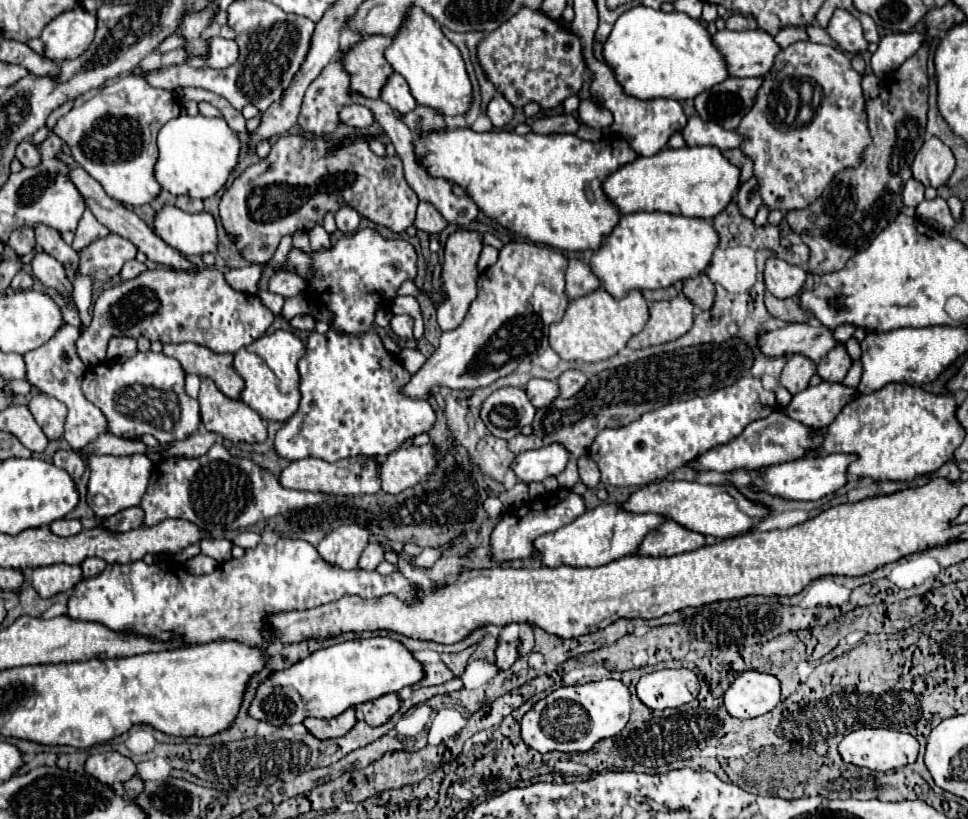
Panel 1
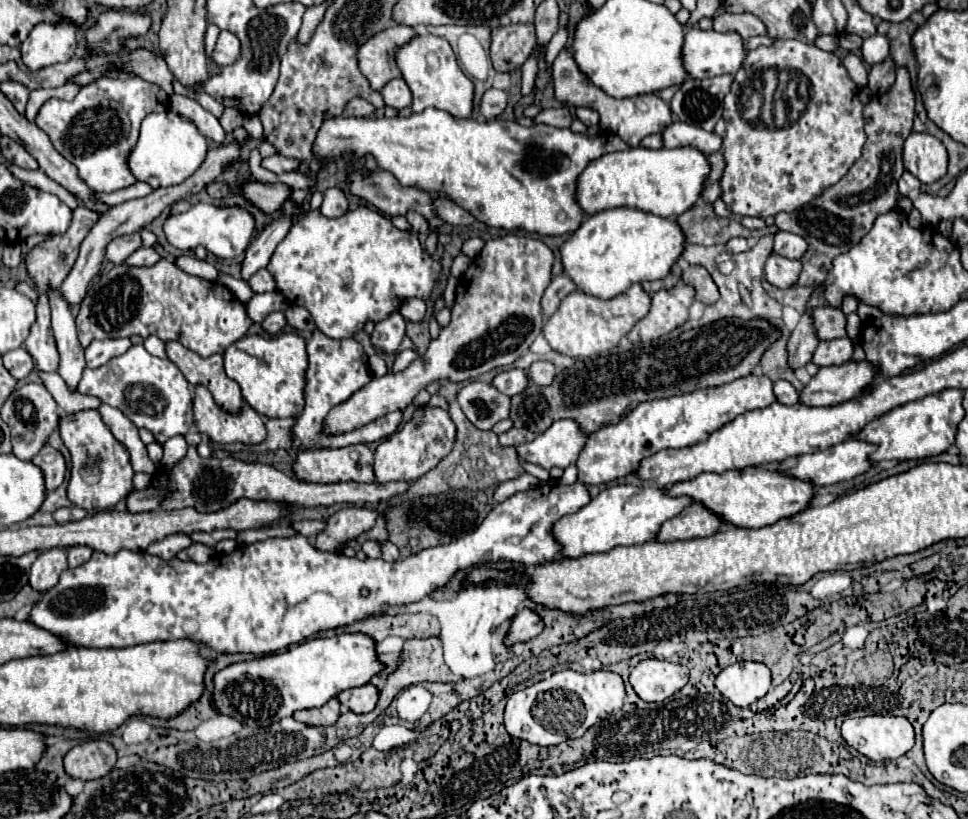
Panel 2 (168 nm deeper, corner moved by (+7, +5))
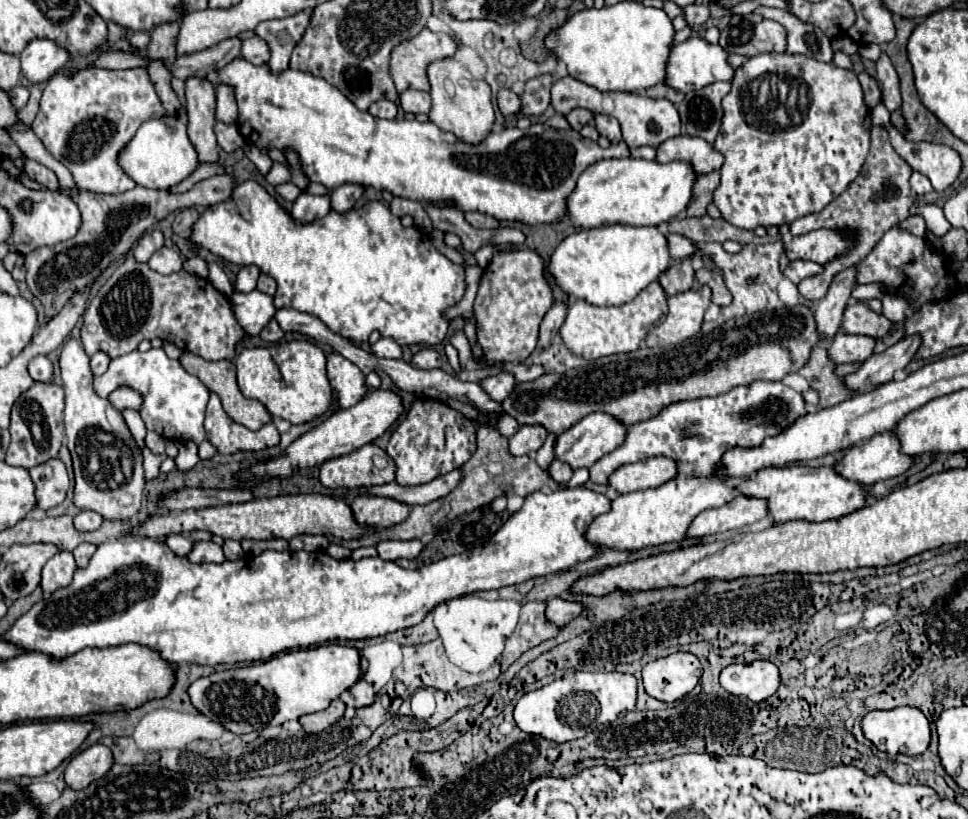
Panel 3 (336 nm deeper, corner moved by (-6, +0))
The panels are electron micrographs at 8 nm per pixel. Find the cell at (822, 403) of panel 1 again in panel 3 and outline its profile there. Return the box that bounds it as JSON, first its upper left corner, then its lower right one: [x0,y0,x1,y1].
[843,335,921,393]

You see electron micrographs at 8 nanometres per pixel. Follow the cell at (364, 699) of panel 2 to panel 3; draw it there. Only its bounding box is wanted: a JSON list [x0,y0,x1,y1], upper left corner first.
[349,681,377,707]

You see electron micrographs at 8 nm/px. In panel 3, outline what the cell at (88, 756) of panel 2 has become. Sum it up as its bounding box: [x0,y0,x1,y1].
[65,745,113,789]

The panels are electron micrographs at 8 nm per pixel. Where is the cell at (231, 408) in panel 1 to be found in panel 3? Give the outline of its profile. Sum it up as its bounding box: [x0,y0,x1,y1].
[205,393,279,453]

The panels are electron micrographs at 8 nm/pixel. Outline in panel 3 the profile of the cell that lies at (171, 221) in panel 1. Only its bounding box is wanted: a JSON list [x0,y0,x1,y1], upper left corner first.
[191,181,465,345]

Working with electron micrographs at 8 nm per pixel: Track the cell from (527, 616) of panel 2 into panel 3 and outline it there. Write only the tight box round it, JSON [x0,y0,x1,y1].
[545,599,581,627]

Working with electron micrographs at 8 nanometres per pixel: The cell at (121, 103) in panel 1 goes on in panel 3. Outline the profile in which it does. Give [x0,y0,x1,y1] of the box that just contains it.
[31,69,163,193]

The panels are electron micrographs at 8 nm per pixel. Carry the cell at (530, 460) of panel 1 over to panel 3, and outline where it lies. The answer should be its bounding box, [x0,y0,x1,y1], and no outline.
[555,413,627,469]

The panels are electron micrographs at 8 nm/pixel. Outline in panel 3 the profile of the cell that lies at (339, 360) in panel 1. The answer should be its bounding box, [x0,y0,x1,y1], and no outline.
[327,353,369,409]

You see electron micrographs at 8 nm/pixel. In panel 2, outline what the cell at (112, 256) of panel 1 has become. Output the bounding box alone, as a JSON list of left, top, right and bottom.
[106,232,142,264]

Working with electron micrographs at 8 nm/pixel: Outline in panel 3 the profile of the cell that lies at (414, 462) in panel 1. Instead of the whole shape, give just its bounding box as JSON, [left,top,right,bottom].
[387,399,475,485]

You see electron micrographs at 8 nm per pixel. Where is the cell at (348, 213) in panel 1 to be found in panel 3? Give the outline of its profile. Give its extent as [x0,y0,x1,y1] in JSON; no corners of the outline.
[331,185,363,211]

